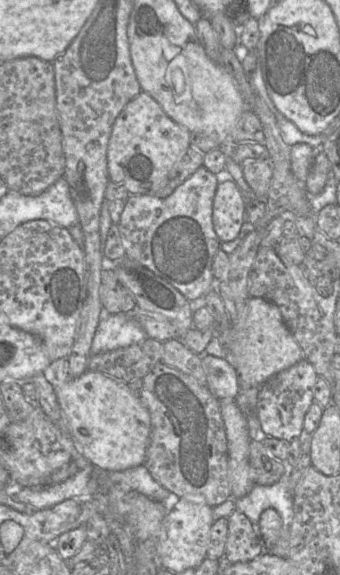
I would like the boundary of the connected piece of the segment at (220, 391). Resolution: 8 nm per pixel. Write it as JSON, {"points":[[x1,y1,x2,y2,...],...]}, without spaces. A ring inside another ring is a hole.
{"points":[[208,354,201,355,207,377,207,386,218,398,235,398,239,393,239,377,236,369,225,359]]}

